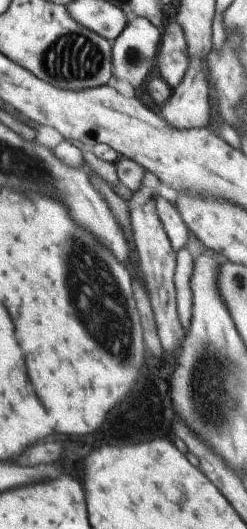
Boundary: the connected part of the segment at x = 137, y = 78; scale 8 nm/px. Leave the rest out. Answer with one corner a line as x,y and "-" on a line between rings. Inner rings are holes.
130,18
128,26
122,30
122,34
112,42
113,66
116,66
116,76
120,80
126,80
132,84
134,90
142,82
148,82
150,76
156,73
155,60
158,54
160,41
162,40
162,28
154,26
146,18

